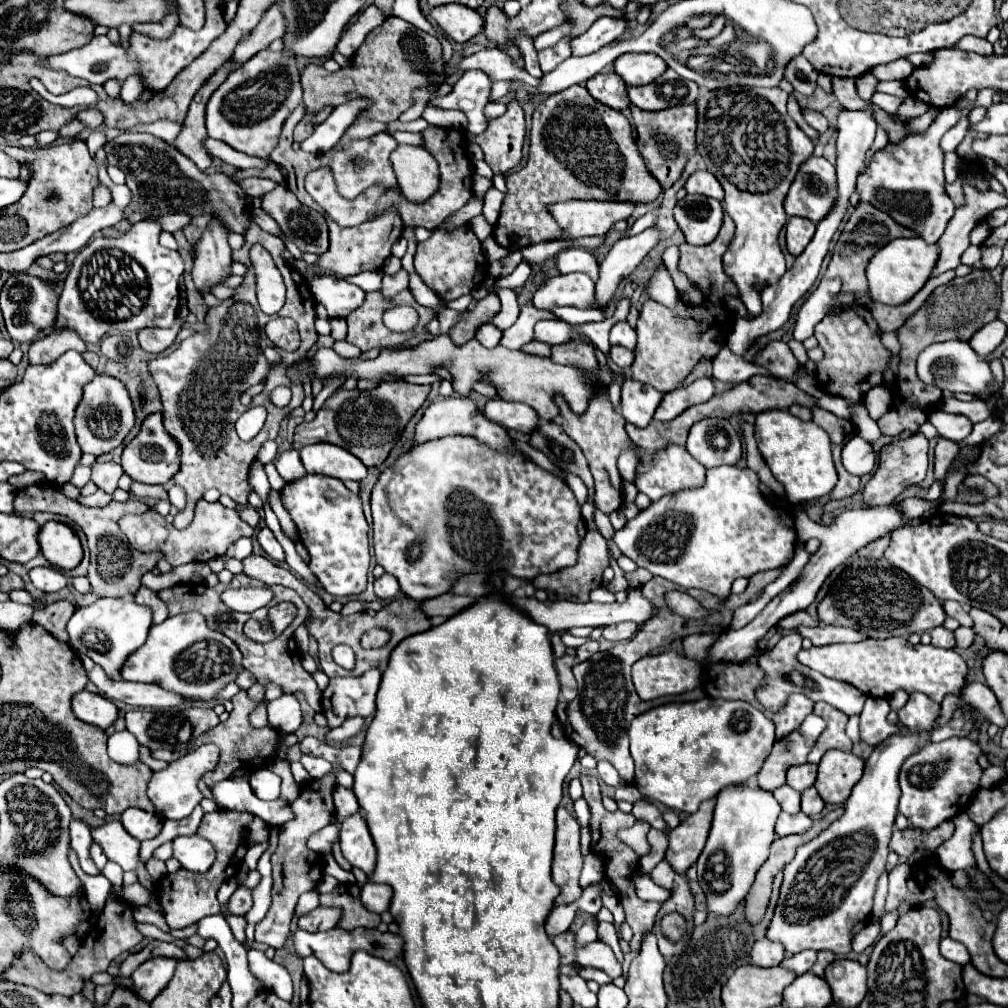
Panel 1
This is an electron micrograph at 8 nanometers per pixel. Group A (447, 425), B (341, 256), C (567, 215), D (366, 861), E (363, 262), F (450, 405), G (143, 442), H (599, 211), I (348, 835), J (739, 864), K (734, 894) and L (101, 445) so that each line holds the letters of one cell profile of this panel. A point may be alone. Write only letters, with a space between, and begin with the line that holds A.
A F
B E
C H
D I
G
J K
L

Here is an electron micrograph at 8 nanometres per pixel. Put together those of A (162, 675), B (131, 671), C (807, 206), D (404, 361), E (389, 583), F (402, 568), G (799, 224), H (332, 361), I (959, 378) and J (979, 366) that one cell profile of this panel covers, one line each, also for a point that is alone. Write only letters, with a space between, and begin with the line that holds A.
A B
C
D H
E
F
G
I J

